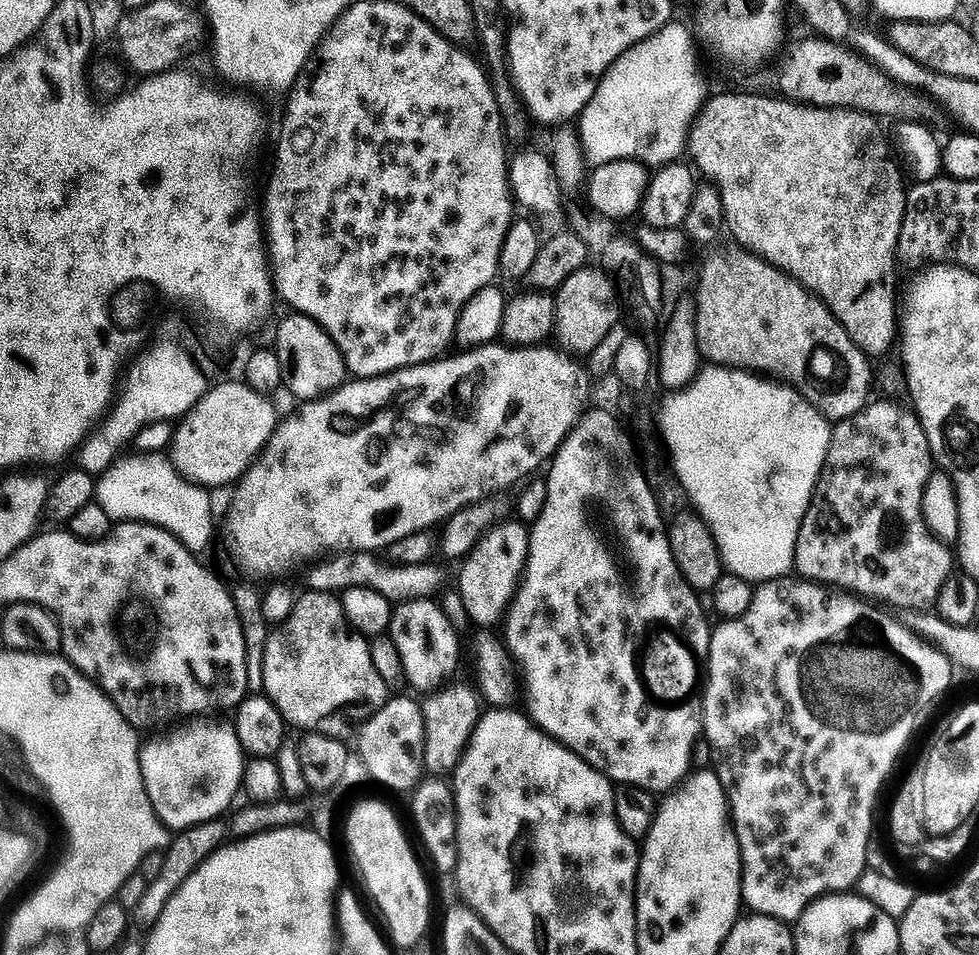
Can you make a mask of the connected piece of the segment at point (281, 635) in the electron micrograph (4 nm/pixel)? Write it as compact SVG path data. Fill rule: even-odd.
M330 592L305 593L297 599L290 618L271 629L263 695L274 702L291 727L340 738L388 705L390 686L374 670L371 643L348 624L341 597Z

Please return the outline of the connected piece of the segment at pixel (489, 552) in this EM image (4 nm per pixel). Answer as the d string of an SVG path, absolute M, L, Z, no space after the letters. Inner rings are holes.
M515 523L496 524L492 529L488 528L463 561L464 569L460 572L458 591L473 625L499 625L518 590L528 562L530 532L523 523Z

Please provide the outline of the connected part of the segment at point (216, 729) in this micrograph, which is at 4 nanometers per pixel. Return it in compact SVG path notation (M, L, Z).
M196 718L184 722L181 728L160 736L143 745L140 750L140 769L152 809L169 830L192 828L207 820L223 817L224 811L232 804L236 791L241 791L244 782L246 753L240 740L236 737L235 727L231 723L215 724L212 718Z

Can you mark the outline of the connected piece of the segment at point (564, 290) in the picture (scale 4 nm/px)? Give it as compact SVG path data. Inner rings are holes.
M585 266L578 270L578 274L570 274L566 282L557 288L554 295L556 297L556 330L555 335L560 336L560 340L565 349L589 354L608 334L612 327L621 323L620 304L612 300L616 296L616 288L612 285L612 280L600 268Z

